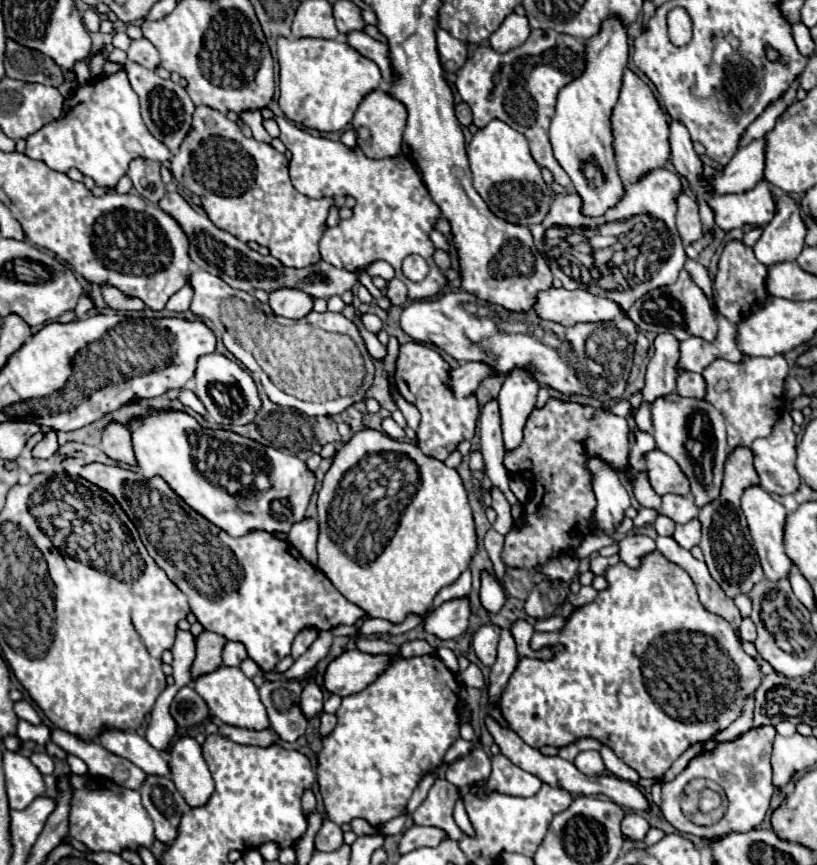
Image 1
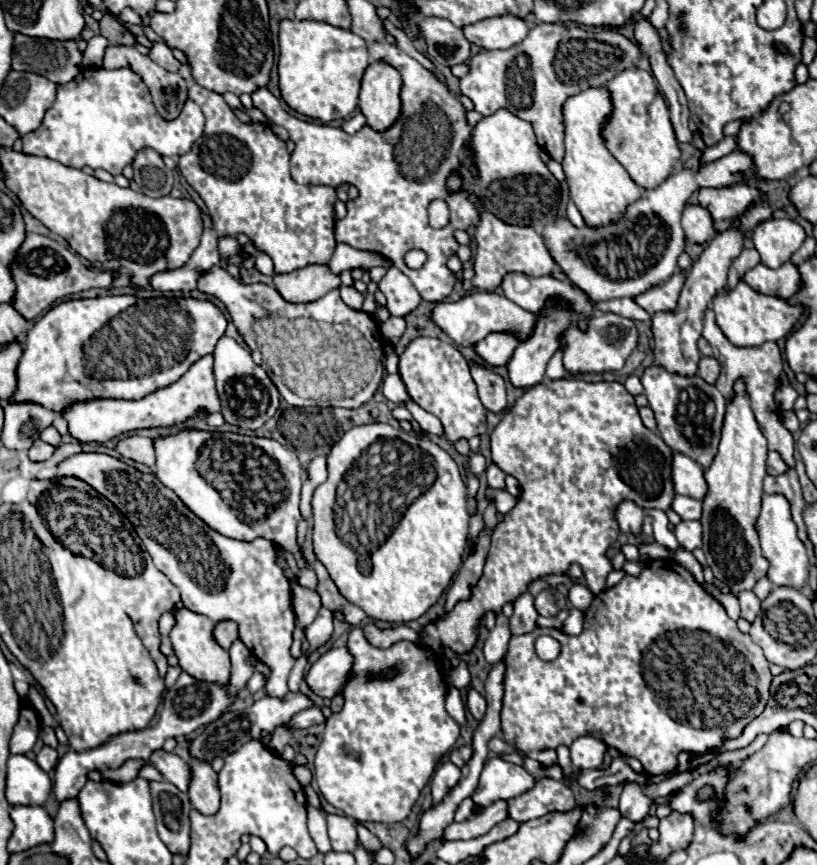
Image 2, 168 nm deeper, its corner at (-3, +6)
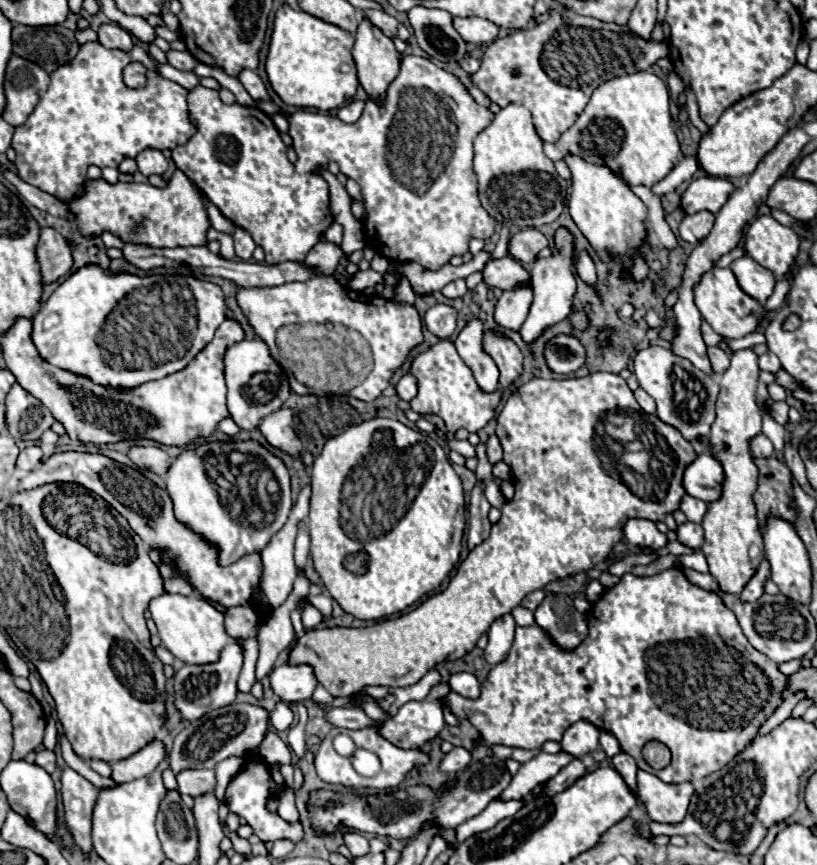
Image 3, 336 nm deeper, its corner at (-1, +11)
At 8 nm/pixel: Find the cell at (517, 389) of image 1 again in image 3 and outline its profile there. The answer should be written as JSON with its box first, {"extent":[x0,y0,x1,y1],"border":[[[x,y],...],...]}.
{"extent":[520,228,576,342],"border":[[[558,228],[554,234],[554,250],[552,256],[546,260],[536,260],[532,268],[532,288],[534,288],[534,302],[530,306],[530,314],[520,328],[520,334],[526,342],[536,340],[542,330],[550,324],[564,320],[570,314],[572,298],[576,294],[576,278],[572,274],[574,268],[574,236],[568,228]]]}

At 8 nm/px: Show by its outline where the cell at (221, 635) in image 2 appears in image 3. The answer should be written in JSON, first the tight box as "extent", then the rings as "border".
{"extent":[224,606,260,638],"border":[[[234,606],[234,608],[228,608],[224,616],[226,616],[226,632],[232,638],[252,638],[258,634],[260,616],[256,608]]]}

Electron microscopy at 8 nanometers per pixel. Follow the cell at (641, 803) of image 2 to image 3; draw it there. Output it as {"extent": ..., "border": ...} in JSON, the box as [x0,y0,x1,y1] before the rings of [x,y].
{"extent":[612,752,638,790],"border":[[[620,752],[612,758],[612,766],[622,774],[622,778],[626,780],[626,784],[630,784],[632,790],[636,790],[636,772],[638,772],[638,766],[634,762],[634,758],[626,752]]]}

